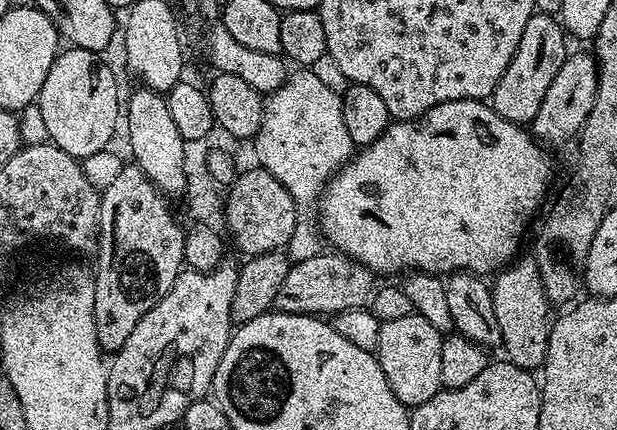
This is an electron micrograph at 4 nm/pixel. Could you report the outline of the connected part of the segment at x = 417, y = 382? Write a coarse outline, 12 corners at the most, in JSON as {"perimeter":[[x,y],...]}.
{"perimeter":[[413,313],[380,322],[375,354],[401,404],[444,389],[444,335]]}

